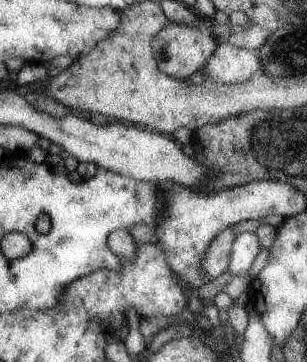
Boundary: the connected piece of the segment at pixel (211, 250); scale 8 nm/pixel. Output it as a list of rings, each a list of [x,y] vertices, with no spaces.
[[[229,226],[209,244],[202,262],[208,281],[216,279],[228,269],[231,248],[237,234],[236,227]]]

